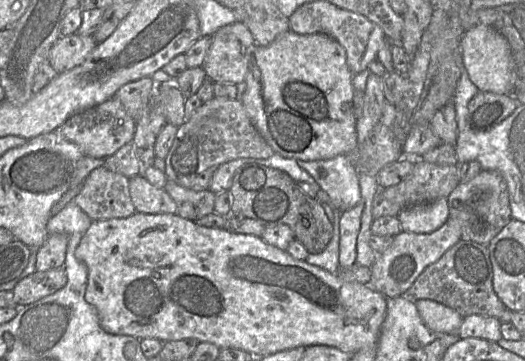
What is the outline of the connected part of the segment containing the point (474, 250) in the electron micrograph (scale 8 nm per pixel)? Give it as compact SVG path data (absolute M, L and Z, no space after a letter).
M463 239L427 266L402 296L413 301L434 300L454 309L463 317L478 314L500 318L506 309L493 289L493 268L487 245Z

